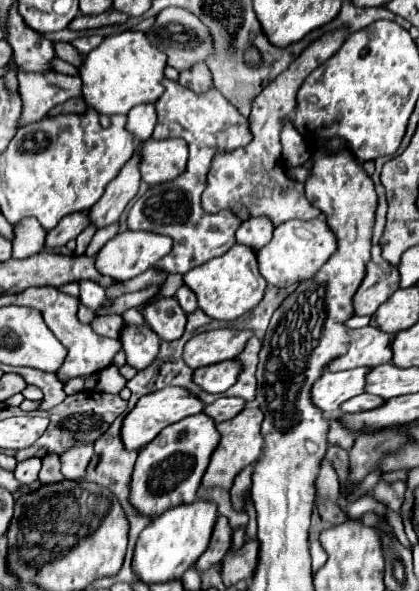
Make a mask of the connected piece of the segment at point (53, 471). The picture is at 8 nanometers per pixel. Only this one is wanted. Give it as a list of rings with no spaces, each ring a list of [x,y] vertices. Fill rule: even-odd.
[[[47,453],[43,457],[43,467],[39,471],[39,481],[41,483],[57,483],[61,479],[63,479],[63,473],[61,473],[59,457],[55,453]]]

